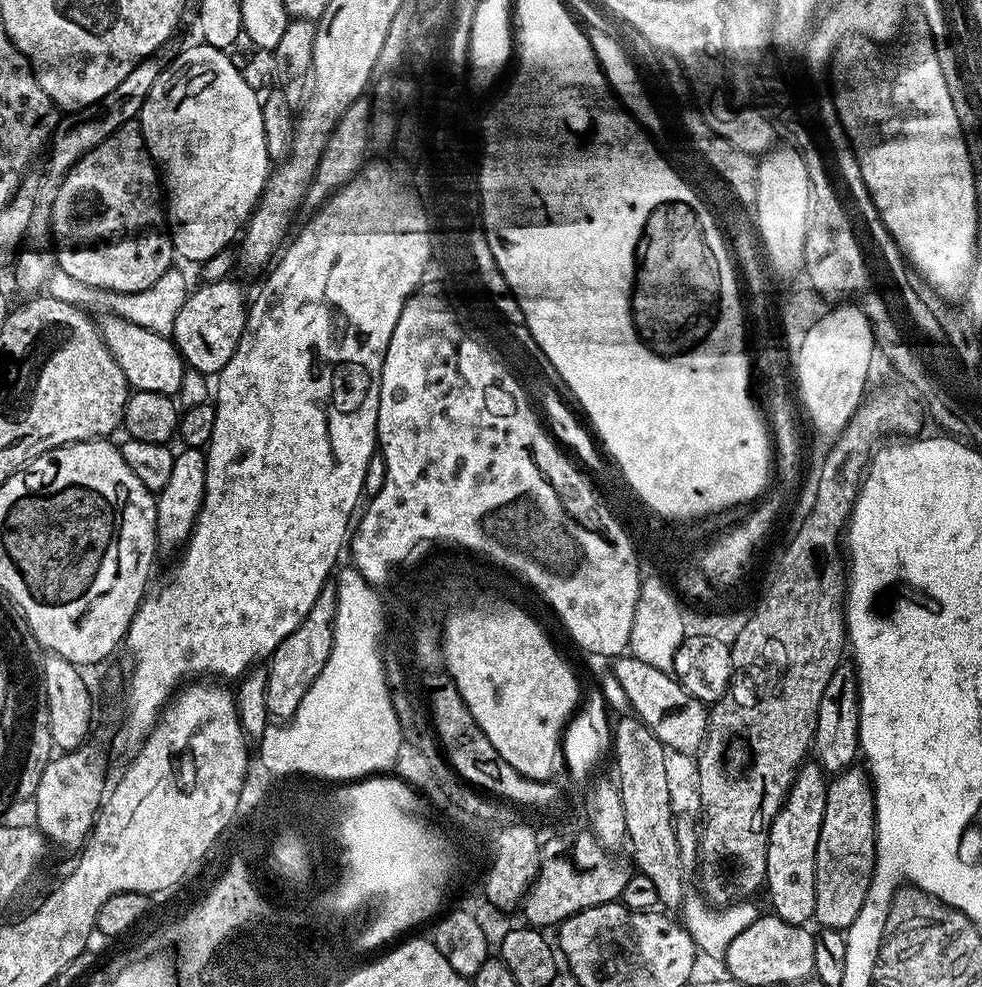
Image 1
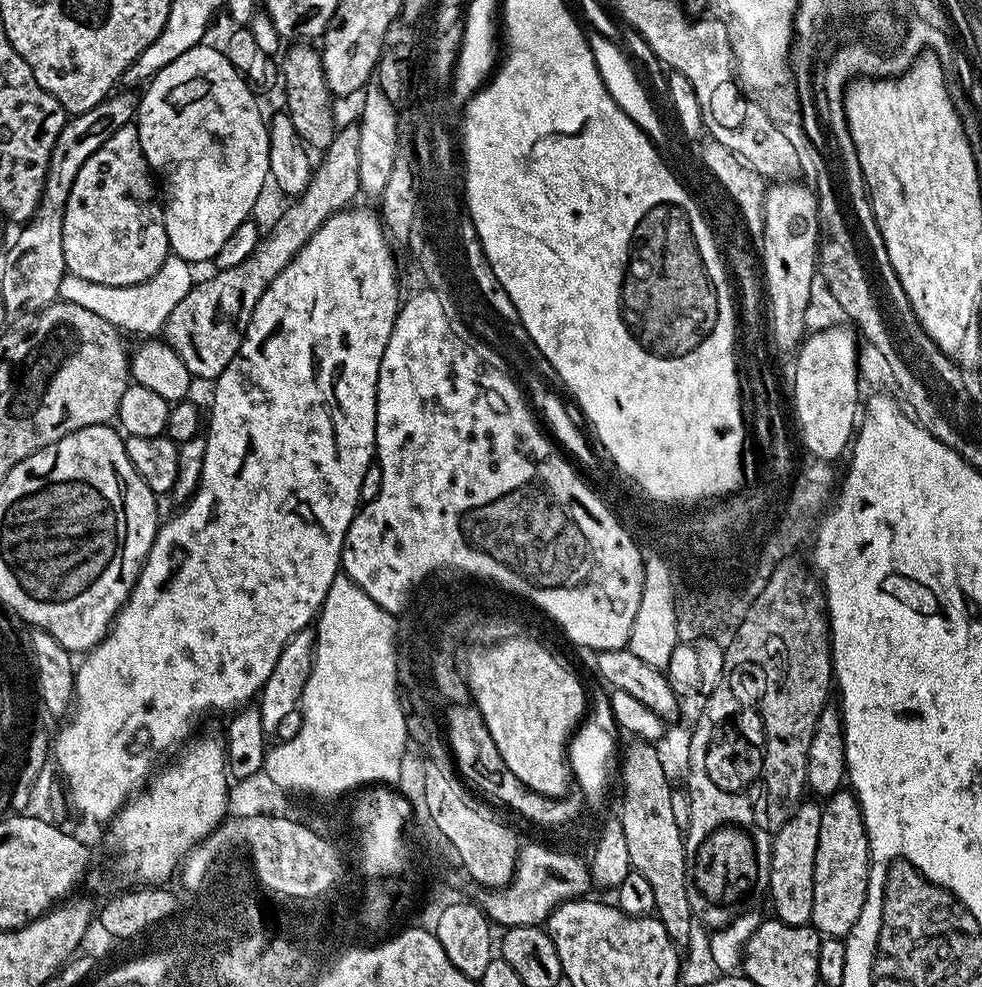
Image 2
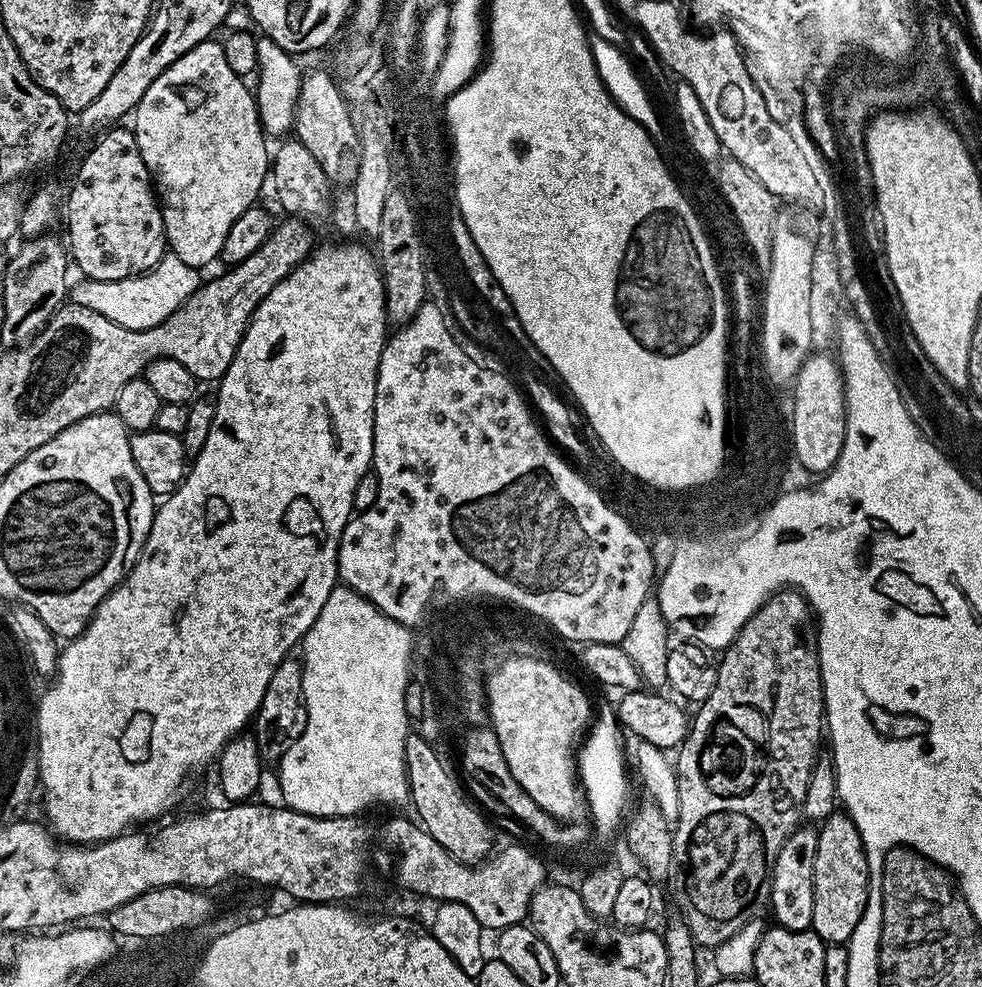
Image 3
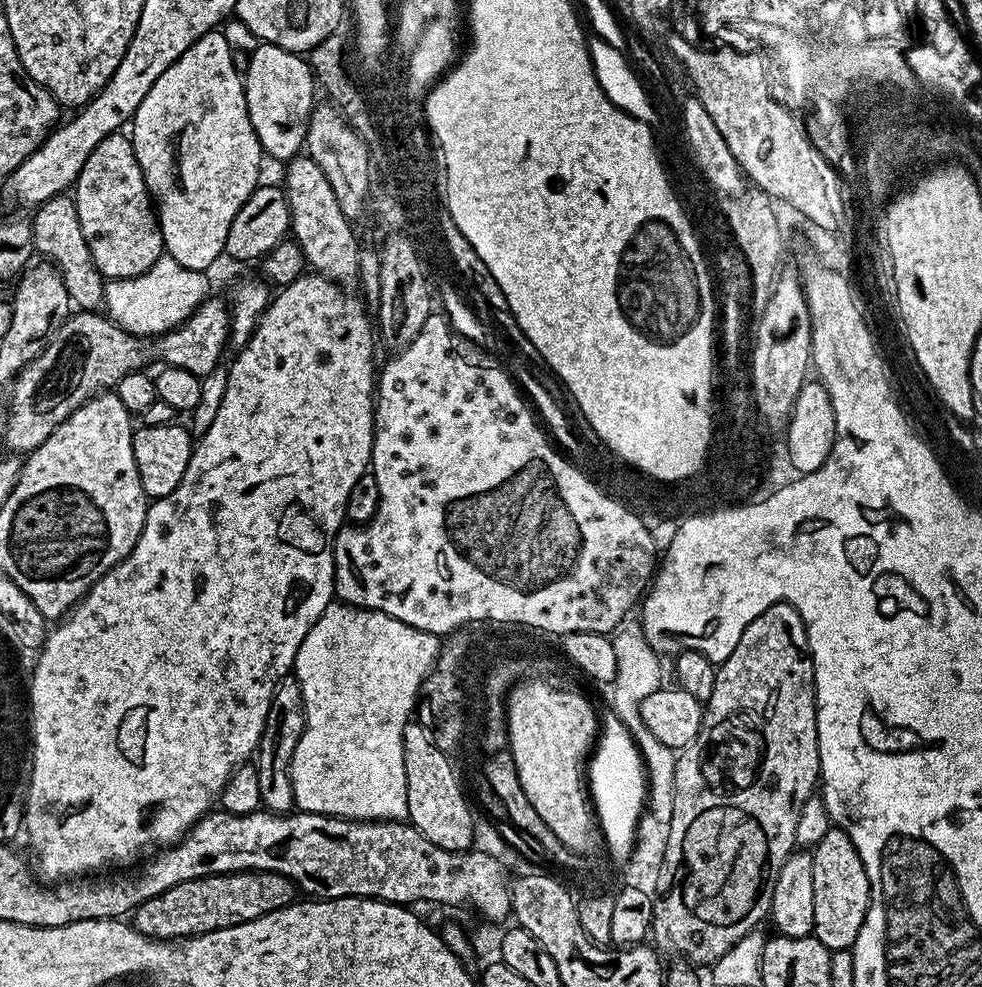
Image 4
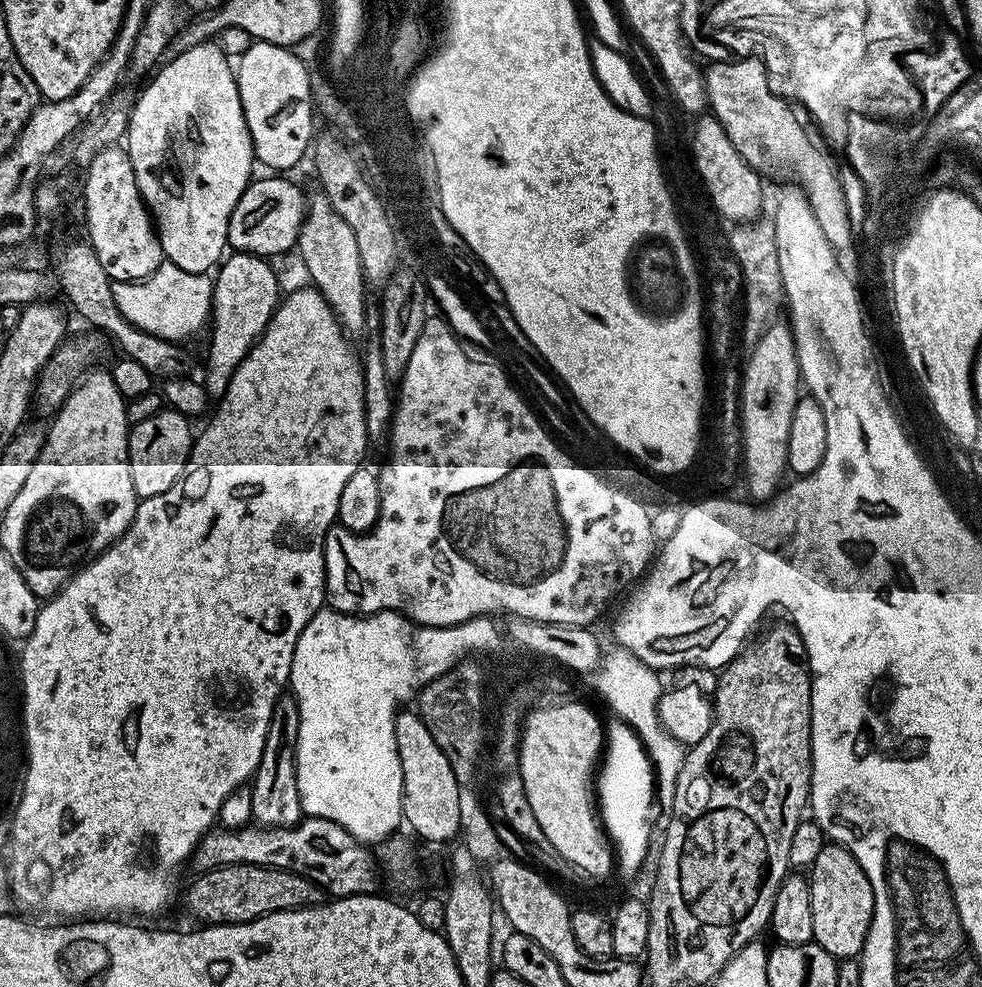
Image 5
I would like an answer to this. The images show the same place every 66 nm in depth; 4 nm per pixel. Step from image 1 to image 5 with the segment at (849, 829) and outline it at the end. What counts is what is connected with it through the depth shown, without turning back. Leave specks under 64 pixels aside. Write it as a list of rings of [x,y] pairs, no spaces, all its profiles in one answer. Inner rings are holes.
[[[831,842],[814,858],[810,869],[810,910],[814,910],[813,941],[831,956],[856,958],[864,951],[864,943],[874,914],[874,890],[870,878],[858,866],[848,848]]]

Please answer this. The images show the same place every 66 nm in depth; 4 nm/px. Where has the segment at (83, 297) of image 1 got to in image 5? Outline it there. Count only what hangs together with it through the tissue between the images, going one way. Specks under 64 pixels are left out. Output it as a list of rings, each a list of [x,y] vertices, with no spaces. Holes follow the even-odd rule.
[[[165,260],[158,271],[140,281],[115,280],[111,290],[115,302],[135,328],[162,339],[184,342],[207,325],[212,311],[213,279],[207,273],[182,270],[176,263]]]

